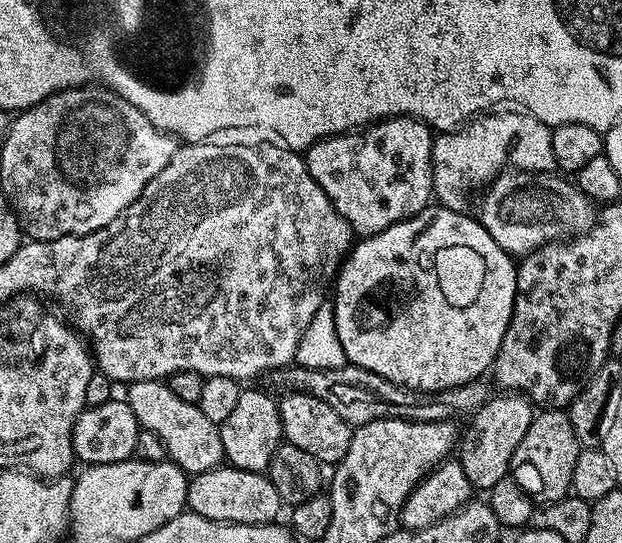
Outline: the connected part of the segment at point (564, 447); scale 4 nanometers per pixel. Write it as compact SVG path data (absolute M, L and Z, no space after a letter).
M560 407L545 408L533 416L526 435L522 435L522 443L518 443L512 456L510 475L518 483L518 487L522 487L522 491L526 491L526 495L532 497L533 502L557 501L571 494L574 463L578 459L581 448L580 441L574 435L574 427L567 412Z

